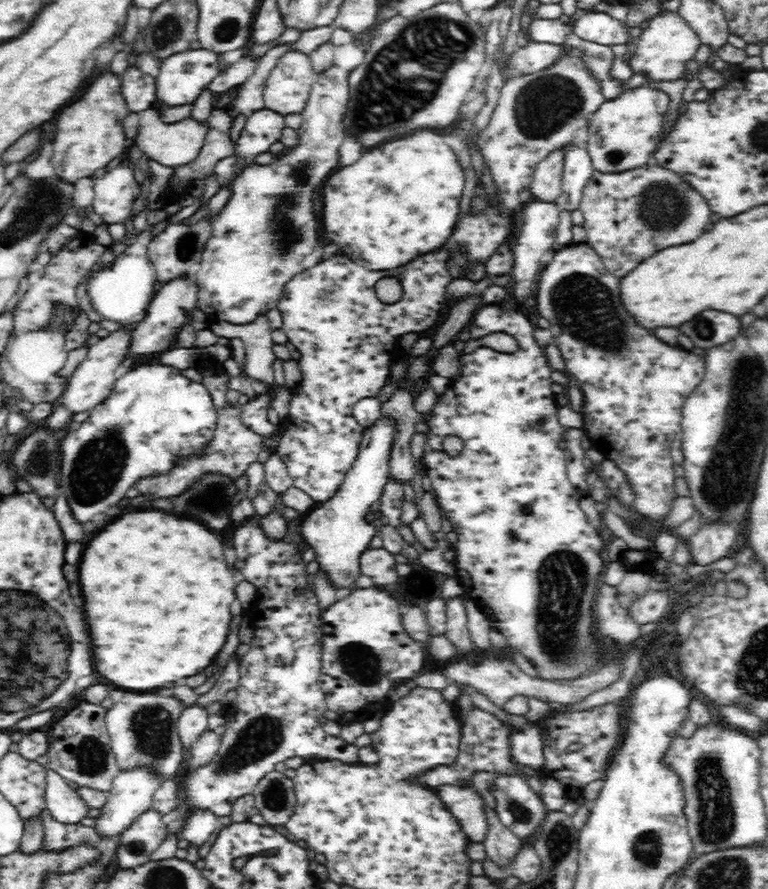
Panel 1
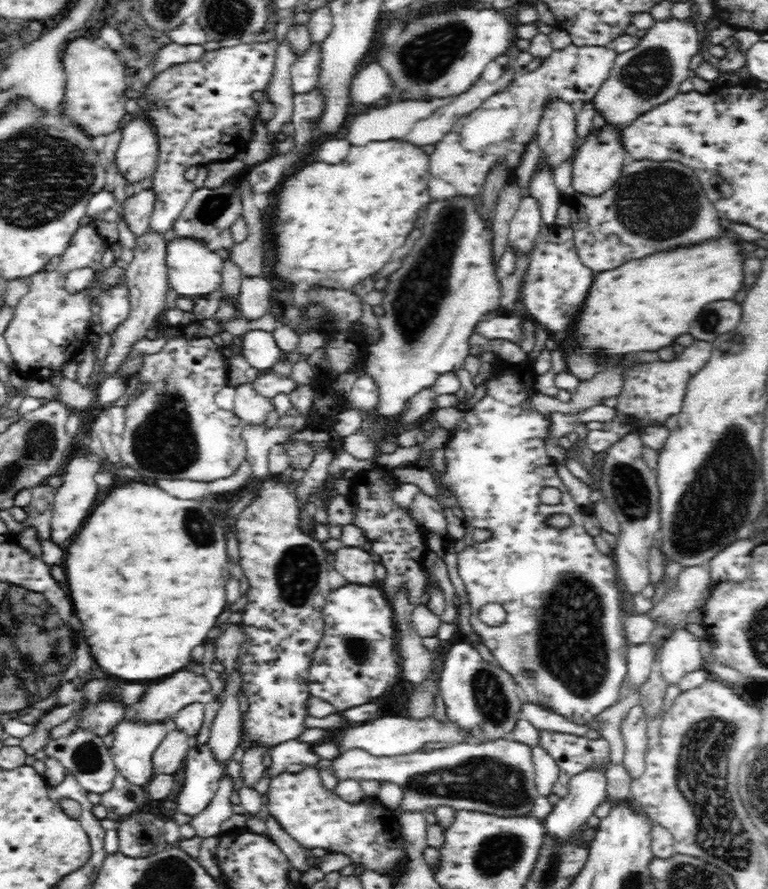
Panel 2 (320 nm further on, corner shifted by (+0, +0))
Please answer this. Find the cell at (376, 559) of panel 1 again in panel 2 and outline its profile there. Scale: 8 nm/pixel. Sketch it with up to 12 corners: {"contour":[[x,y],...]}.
{"contour":[[346,546],[334,569],[348,583],[372,585],[376,564],[370,552]]}

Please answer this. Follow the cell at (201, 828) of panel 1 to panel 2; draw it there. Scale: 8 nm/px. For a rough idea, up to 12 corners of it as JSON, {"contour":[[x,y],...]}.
{"contour":[[207,744],[186,756],[178,810],[195,817],[206,810],[224,769]]}

